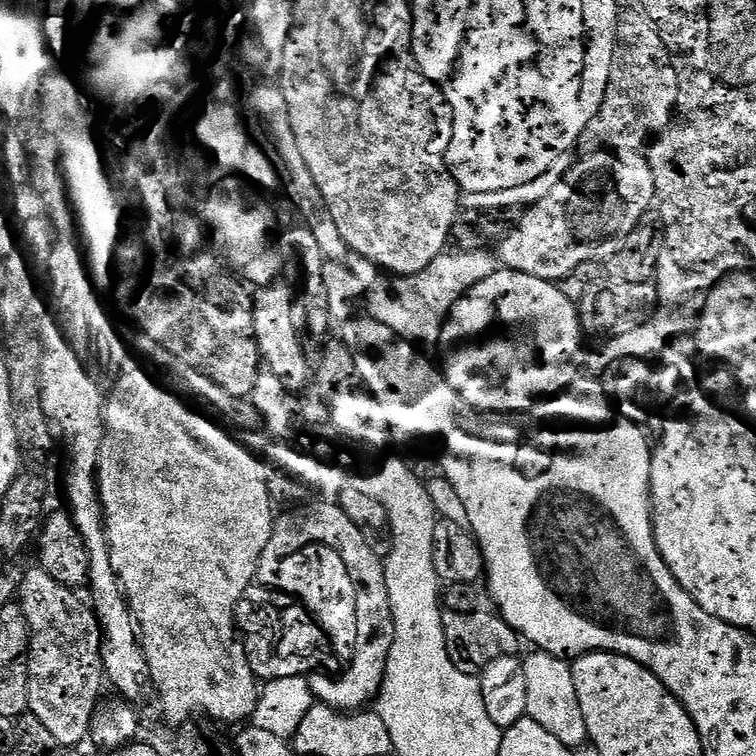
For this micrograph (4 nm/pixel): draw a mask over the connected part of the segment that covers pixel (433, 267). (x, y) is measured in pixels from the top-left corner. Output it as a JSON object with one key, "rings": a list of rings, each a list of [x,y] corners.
{"rings":[[[446,250],[426,270],[413,276],[381,275],[381,280],[367,291],[367,315],[373,320],[390,326],[401,340],[409,341],[425,349],[441,343],[444,325],[452,307],[462,299],[478,282],[490,278],[490,274],[501,271],[502,261],[495,251],[476,250],[480,252],[452,252]]]}

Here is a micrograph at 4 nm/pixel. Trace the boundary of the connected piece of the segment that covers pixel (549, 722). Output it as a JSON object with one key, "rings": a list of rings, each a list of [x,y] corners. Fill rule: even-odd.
{"rings":[[[532,650],[522,663],[526,678],[527,719],[538,722],[542,730],[554,734],[562,746],[579,750],[589,743],[586,718],[582,718],[582,706],[578,706],[578,690],[574,690],[572,664],[563,656],[551,656],[549,652]]]}

